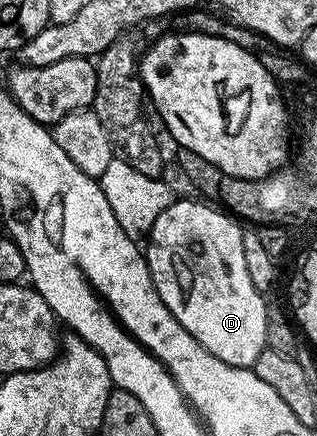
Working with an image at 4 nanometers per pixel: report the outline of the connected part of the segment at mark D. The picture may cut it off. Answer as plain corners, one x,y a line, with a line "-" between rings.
174,200
170,206
163,212
159,213
159,218
155,220
155,224
149,230
147,242
149,247
144,247
143,253
145,260
149,264
151,272
151,280
155,284
155,288
159,292
159,296
163,300
163,304
167,304
167,308
171,312
171,316
175,316
175,320
179,320
179,324
183,324
183,328
187,328
187,332
191,332
191,336
195,336
195,340
199,340
199,344
203,348
207,348
207,352
211,352
211,356
219,356
219,360
223,360
232,366
243,366
251,368
255,364
255,360
266,350
265,337
267,336
267,302
264,302
262,291
255,288
255,284
251,284
251,276
247,272
247,264
243,257
243,226
236,217
230,216
224,209
216,210
205,200

